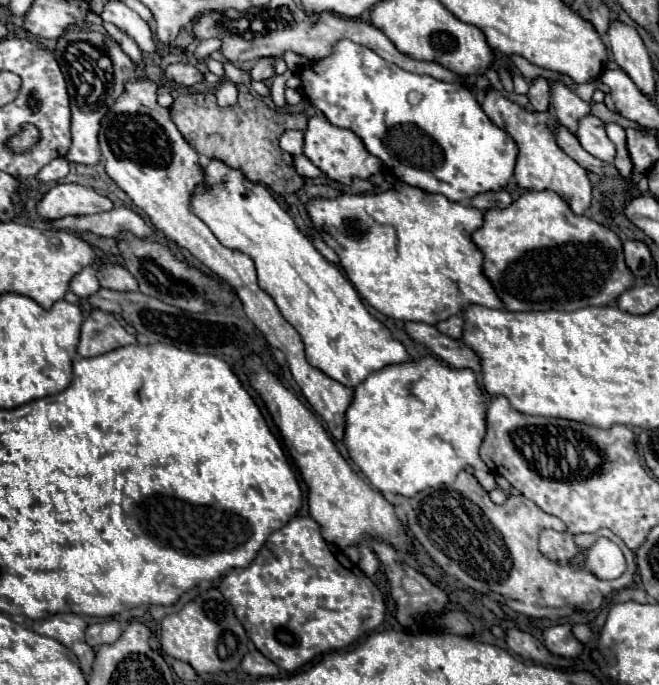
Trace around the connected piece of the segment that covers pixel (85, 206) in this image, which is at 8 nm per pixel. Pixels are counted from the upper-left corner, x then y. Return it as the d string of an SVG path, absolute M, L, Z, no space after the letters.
M74 183L52 187L36 205L36 213L46 221L56 221L66 215L92 215L110 211L114 205L108 197Z

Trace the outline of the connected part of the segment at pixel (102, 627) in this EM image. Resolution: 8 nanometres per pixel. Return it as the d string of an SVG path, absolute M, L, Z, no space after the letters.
M106 619L106 621L100 621L100 623L92 623L86 629L86 643L90 647L98 647L98 645L104 645L104 643L112 643L112 641L116 641L116 637L120 637L120 633L122 633L122 627L114 619Z

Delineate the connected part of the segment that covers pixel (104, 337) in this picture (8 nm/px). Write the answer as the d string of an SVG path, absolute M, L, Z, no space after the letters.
M92 311L90 317L82 323L82 335L76 351L80 357L96 357L112 349L136 343L136 337L130 335L112 313Z

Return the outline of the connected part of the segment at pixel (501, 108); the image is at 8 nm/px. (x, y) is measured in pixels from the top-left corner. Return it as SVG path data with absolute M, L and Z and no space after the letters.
M488 91L486 99L482 103L484 113L488 119L504 129L516 143L518 147L518 159L514 167L514 179L520 189L532 189L532 191L554 191L558 193L576 215L582 215L590 207L592 199L592 185L586 177L586 169L582 169L576 161L572 161L566 153L560 153L560 147L556 145L552 131L548 129L550 125L550 115L548 113L534 113L528 111L510 99L506 99L500 91Z

